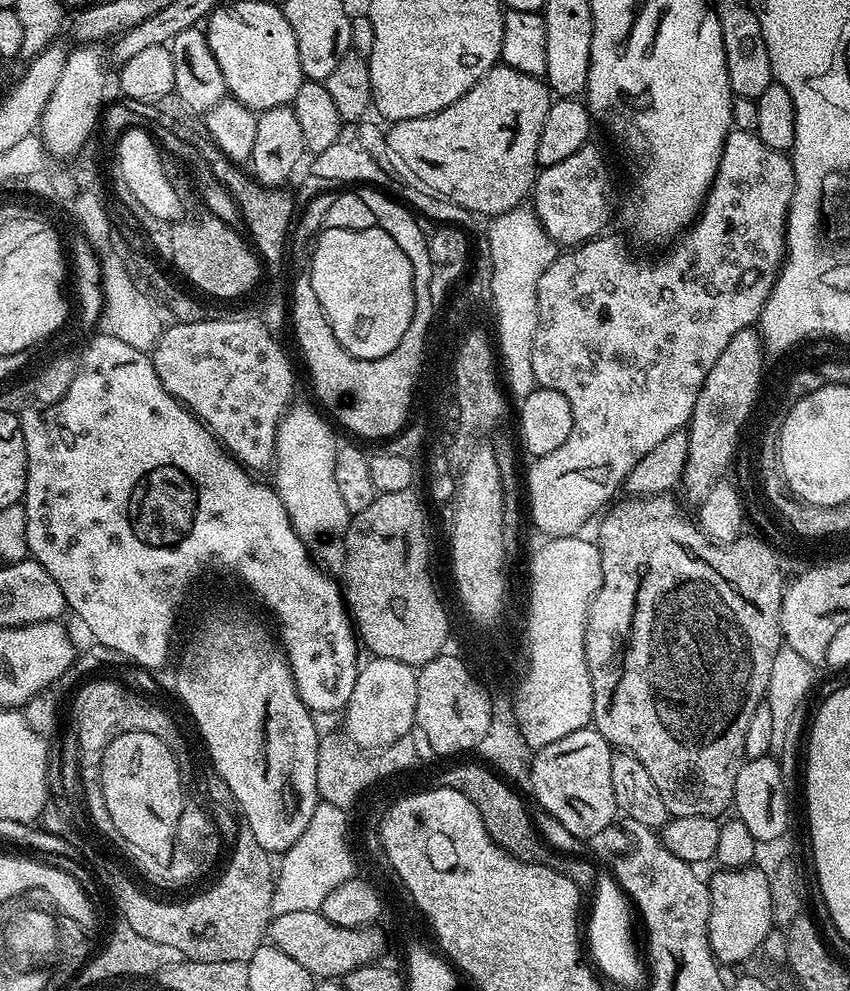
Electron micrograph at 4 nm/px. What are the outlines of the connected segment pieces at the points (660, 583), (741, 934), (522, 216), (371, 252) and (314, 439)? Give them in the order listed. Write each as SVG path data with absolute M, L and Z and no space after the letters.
M668 494L632 496L624 498L628 500L622 501L621 504L613 503L603 513L605 516L600 524L600 540L598 539L602 558L602 586L592 600L588 621L584 627L584 649L592 687L592 724L609 744L621 752L634 754L634 758L638 758L638 762L646 766L646 774L654 778L654 786L658 786L658 794L662 794L662 802L672 816L720 818L725 815L723 812L727 808L729 811L733 807L734 782L738 782L738 770L746 759L746 730L750 727L750 718L754 715L754 710L758 710L758 706L765 703L770 670L774 670L774 658L779 654L777 623L778 609L782 606L780 581L776 574L775 560L767 549L767 539L759 535L756 537L741 534L731 544L715 543L709 540L693 517L691 520L680 509L681 501L671 500L672 498Z
M756 867L720 868L712 877L707 877L712 907L708 915L708 941L712 955L721 965L740 964L757 955L768 932L773 931L770 876Z
M528 206L512 208L501 216L491 217L487 221L486 231L490 255L494 260L493 296L490 304L492 308L496 307L494 340L498 345L498 360L502 365L507 391L512 391L516 398L523 398L538 387L532 361L534 330L538 322L538 278L546 266L554 262L558 246L548 237L535 211Z
M378 227L371 228L370 230L324 228L323 231L319 233L318 239L311 249L310 265L312 267L311 295L318 298L318 302L322 306L322 310L328 319L328 324L334 330L334 338L338 338L340 345L342 345L351 356L359 360L382 358L386 354L390 354L390 350L394 350L394 346L398 346L398 342L402 342L402 334L406 334L406 330L410 326L410 318L414 318L414 302L416 301L414 298L414 278L412 277L412 267L410 266L410 261L406 258L406 254L402 254L402 249L394 243L394 238L390 238L390 234L386 234L386 230Z
M298 404L289 407L276 431L274 487L282 498L282 506L286 506L286 514L290 514L292 528L309 553L315 554L325 565L328 563L329 569L339 569L344 562L344 532L348 529L350 513L340 497L338 482L334 482L338 439L327 419L324 421L314 409Z

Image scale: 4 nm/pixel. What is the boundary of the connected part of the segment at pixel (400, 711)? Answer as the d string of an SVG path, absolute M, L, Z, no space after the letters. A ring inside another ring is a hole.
M378 656L369 659L369 661L369 664L366 664L366 662L360 664L360 672L356 675L356 681L354 682L354 694L350 694L348 707L342 713L342 719L344 719L344 727L342 728L346 735L354 743L357 743L359 747L386 747L388 744L395 742L396 739L409 735L413 731L416 722L416 703L418 702L418 686L416 685L417 669L406 666L402 662L394 662L394 658L382 658Z

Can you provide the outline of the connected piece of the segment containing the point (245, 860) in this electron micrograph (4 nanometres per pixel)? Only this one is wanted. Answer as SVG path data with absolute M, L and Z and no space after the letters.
M247 826L239 829L240 843L237 846L234 856L228 860L220 881L213 888L205 890L201 896L192 896L181 904L167 904L164 898L158 898L155 904L151 904L152 896L140 904L124 904L124 910L128 913L128 920L139 929L142 938L151 937L164 943L174 944L176 949L192 953L192 956L199 956L207 959L208 962L234 962L235 960L248 961L258 950L261 944L265 943L270 932L272 923L272 889L274 887L274 864L270 861L270 854L254 838L254 834Z

